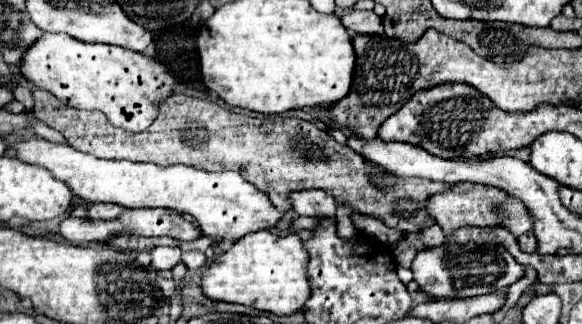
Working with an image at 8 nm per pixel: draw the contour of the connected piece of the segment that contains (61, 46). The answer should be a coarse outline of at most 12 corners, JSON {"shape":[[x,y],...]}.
{"shape":[[44,33],[18,73],[144,131],[176,79],[116,45]]}

